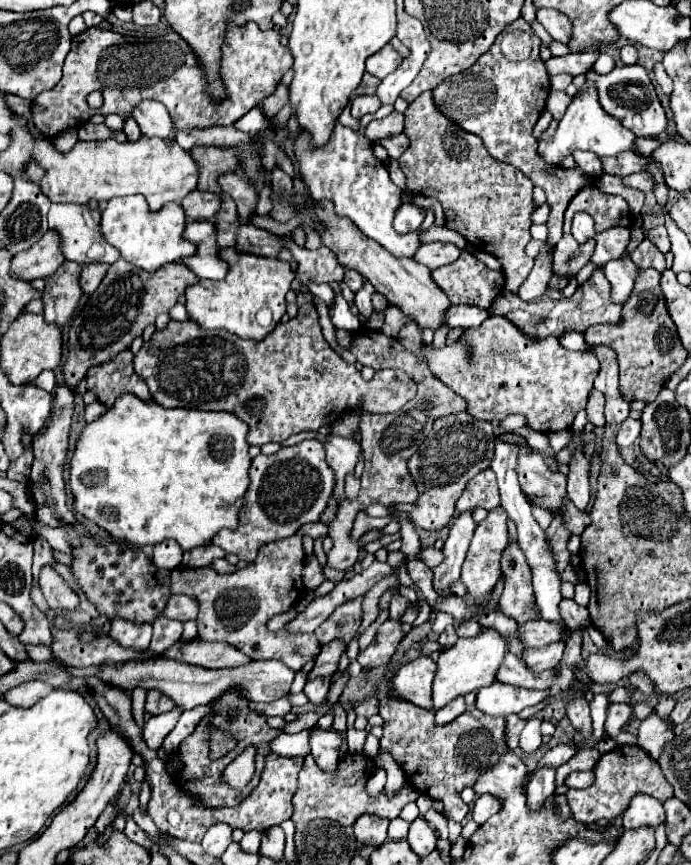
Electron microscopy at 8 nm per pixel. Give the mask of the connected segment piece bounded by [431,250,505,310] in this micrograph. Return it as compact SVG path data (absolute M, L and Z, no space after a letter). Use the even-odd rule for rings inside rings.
M463 250L455 262L433 270L431 278L452 304L467 304L485 310L489 310L505 284L503 272L475 270L475 256L467 250Z

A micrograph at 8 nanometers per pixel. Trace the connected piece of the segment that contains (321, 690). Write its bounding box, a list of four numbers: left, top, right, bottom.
[305,676,331,704]

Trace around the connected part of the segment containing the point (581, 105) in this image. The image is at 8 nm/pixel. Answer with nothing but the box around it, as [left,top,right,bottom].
[537,90,643,166]

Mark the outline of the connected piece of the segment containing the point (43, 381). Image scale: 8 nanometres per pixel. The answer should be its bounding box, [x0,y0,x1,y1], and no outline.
[33,372,55,392]

